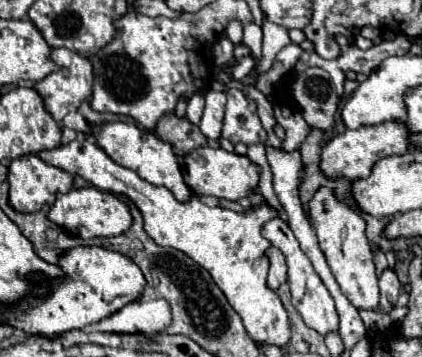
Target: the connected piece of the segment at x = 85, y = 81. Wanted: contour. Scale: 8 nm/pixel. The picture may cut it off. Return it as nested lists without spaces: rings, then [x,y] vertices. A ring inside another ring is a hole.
[[[53,48],[51,58],[53,58],[53,62],[57,66],[61,66],[61,70],[57,70],[51,76],[35,82],[33,90],[37,90],[41,94],[41,98],[45,102],[45,110],[53,116],[53,120],[61,122],[65,114],[75,112],[83,100],[91,98],[93,74],[91,74],[91,62],[87,58],[83,58],[83,56],[79,56],[77,52],[69,50],[69,48]]]

